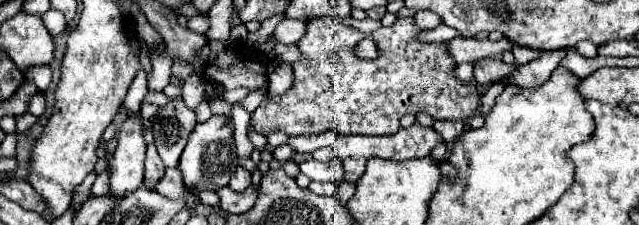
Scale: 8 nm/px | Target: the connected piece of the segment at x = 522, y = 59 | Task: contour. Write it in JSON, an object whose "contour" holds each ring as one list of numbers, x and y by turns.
{"contour":[[513,45,511,51,513,51,513,55,515,55,515,63,519,63,519,65,529,63,531,59,539,57,539,51,537,51,537,49,525,49,525,47,521,47,521,45]]}

